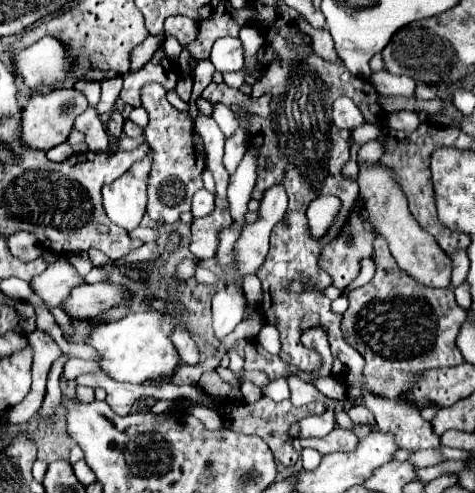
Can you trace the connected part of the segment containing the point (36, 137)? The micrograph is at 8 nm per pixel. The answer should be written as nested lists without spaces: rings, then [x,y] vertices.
[[[57,89],[45,95],[31,95],[21,107],[21,131],[19,139],[29,149],[49,151],[51,147],[67,141],[75,119],[87,109],[87,99],[77,89]]]

